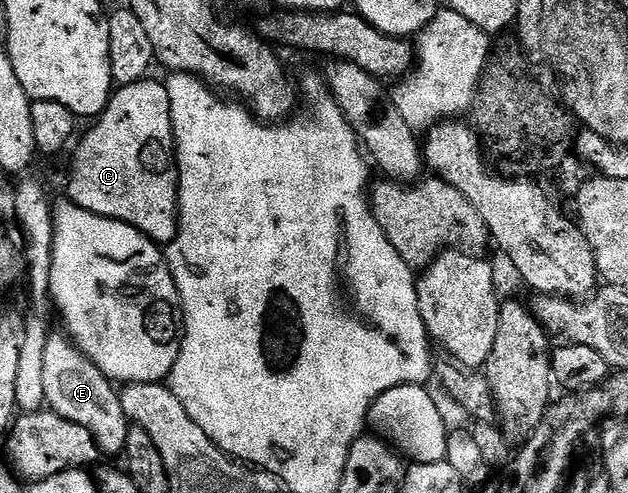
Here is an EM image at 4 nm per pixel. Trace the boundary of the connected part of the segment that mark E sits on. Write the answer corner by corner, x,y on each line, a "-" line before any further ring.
64,333
50,334
46,341
43,354
43,386
47,397
45,398
48,410
67,421
75,421
75,425
83,425
91,437
95,437
98,447
106,456
120,456
127,445
127,433
131,426
129,419
123,413
121,396
118,388
104,375
99,368
91,362
83,352
73,344
72,339

